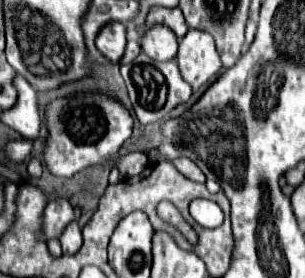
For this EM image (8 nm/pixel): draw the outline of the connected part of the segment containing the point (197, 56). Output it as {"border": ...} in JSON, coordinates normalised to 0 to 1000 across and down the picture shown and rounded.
{"border":[[[623,104],[603,126],[584,169],[577,219],[603,284],[636,327],[662,327],[695,306],[734,248],[695,126],[649,104]]]}

